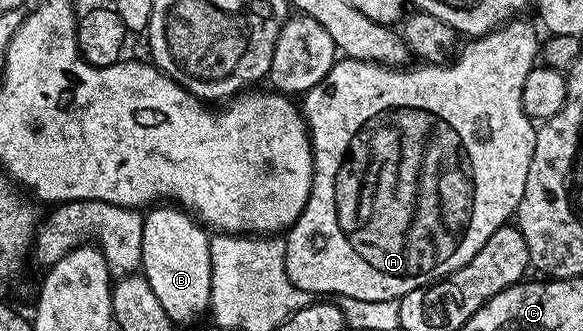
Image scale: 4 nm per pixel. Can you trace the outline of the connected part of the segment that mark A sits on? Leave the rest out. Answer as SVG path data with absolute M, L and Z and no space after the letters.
M513 19L505 21L499 29L493 29L491 33L483 33L480 37L471 38L467 42L468 46L464 50L461 48L455 54L454 59L449 60L447 63L416 63L413 69L408 69L409 67L378 65L375 61L337 60L330 67L329 73L320 82L315 83L314 87L310 87L308 92L303 94L302 112L304 114L304 121L308 125L308 137L312 140L312 190L302 215L298 215L298 219L294 222L291 229L287 230L284 243L286 247L286 255L284 256L286 259L286 275L290 275L290 283L294 283L294 287L298 287L311 295L332 295L328 293L334 293L336 295L334 297L338 299L349 297L350 299L358 300L399 301L400 298L410 291L422 289L425 285L431 285L433 281L442 281L454 271L466 267L466 263L470 263L470 259L474 259L474 255L478 255L478 251L482 251L482 243L486 243L486 239L490 239L490 235L494 235L494 231L498 231L498 227L507 225L513 220L518 203L522 203L522 191L526 191L526 175L530 175L530 159L534 159L534 143L536 142L537 131L537 126L532 118L526 115L526 111L522 107L522 83L526 83L526 75L530 75L530 71L536 68L538 54L542 49L541 42L539 40L536 42L535 27L530 22L524 20Z

